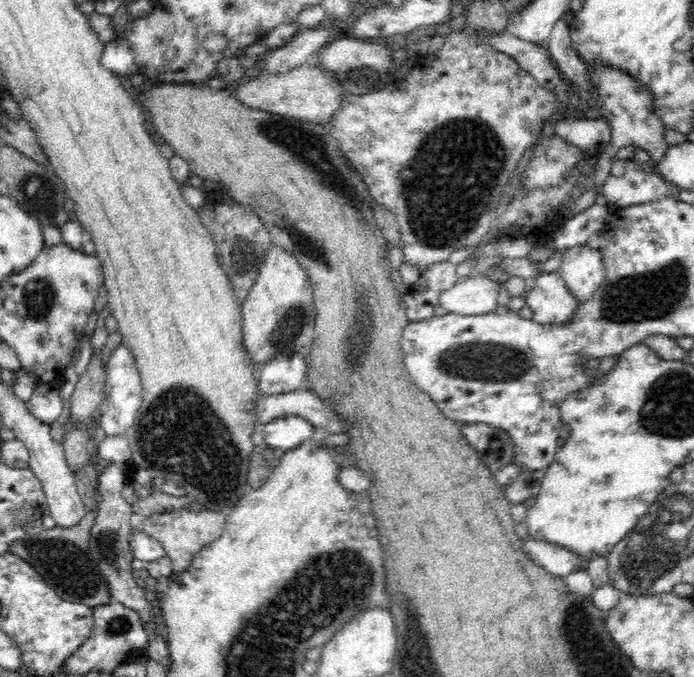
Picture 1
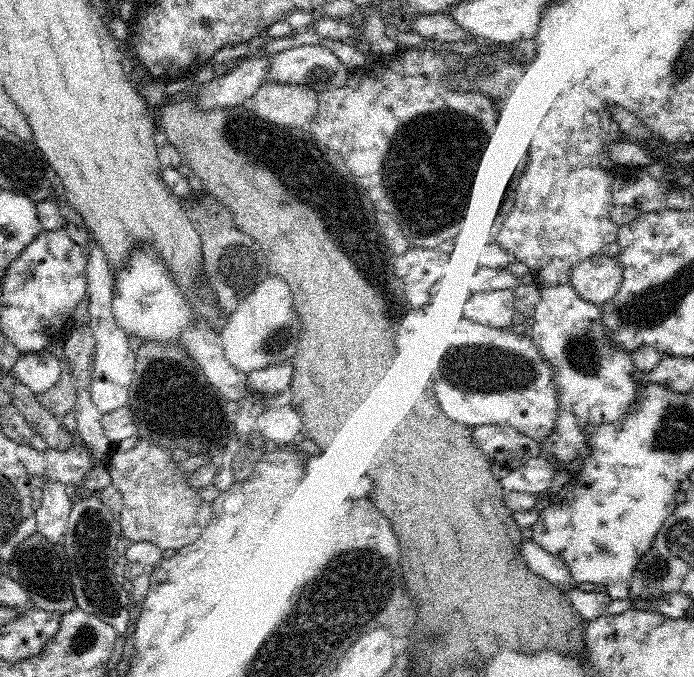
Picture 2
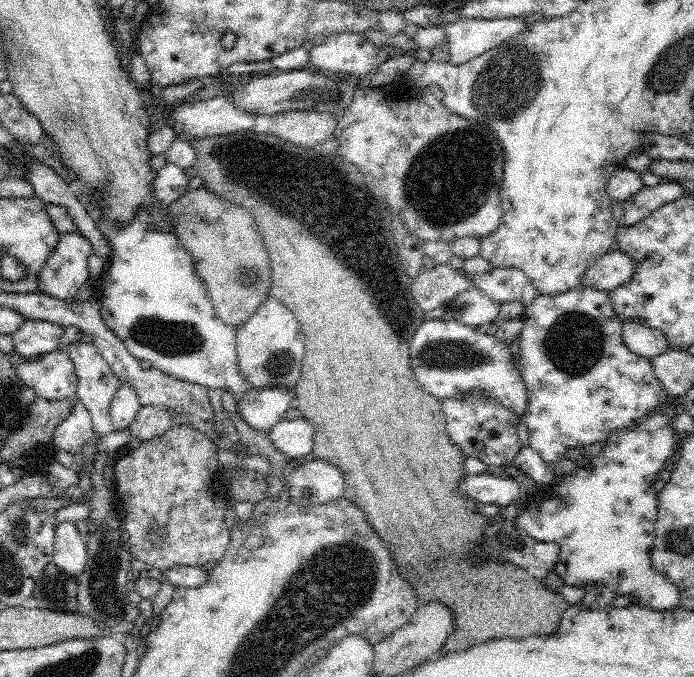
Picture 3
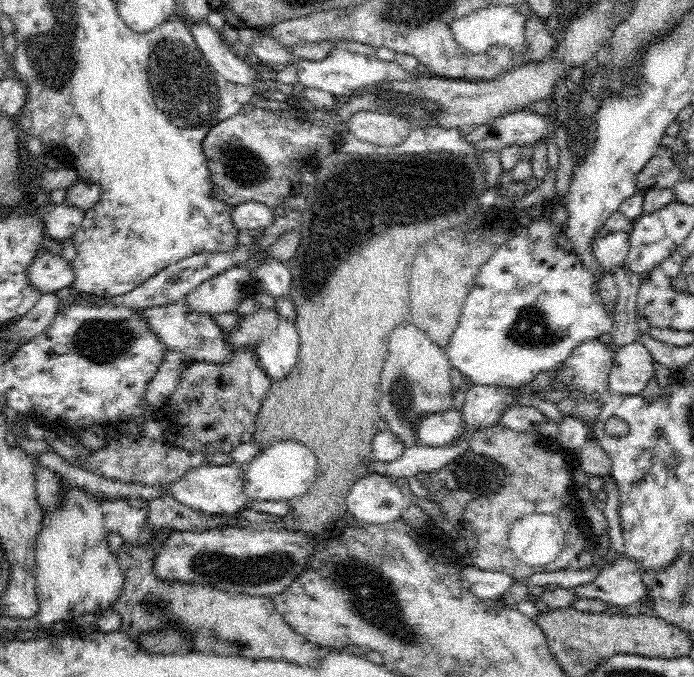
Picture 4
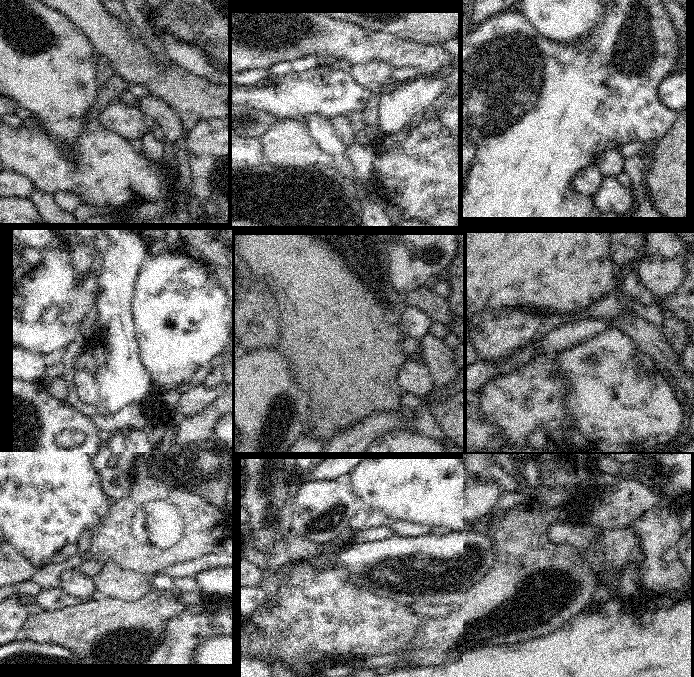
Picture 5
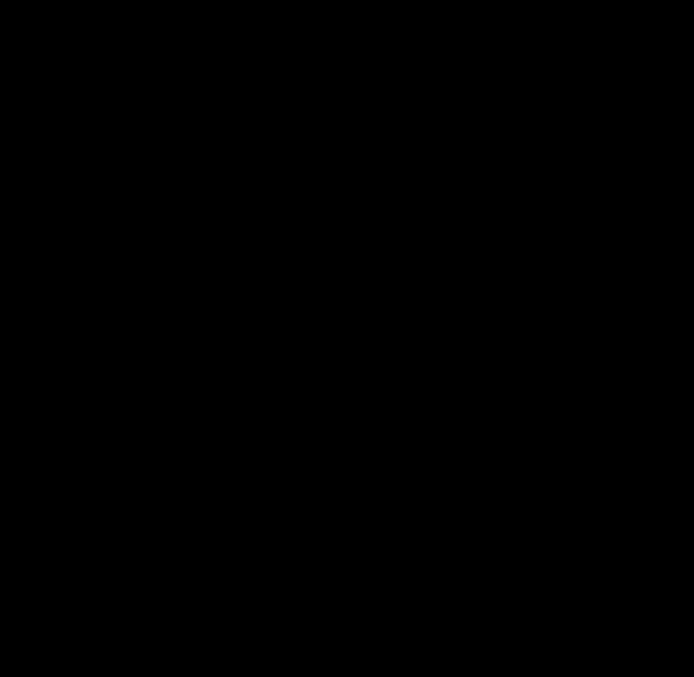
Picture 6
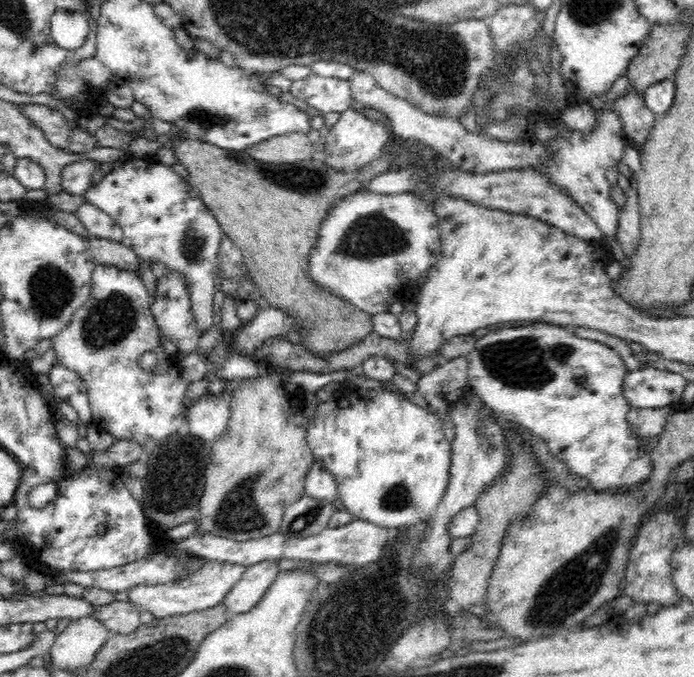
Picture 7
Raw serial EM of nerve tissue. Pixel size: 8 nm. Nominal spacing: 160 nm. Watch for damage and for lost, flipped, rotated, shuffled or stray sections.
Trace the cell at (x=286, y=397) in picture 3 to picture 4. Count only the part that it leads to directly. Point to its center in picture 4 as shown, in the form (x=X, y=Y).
(x=442, y=429)

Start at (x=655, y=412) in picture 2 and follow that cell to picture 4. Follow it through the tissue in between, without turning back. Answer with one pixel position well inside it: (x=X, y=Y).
(x=74, y=569)

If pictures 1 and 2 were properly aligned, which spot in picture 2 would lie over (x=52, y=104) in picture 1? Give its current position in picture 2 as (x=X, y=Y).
(x=54, y=98)

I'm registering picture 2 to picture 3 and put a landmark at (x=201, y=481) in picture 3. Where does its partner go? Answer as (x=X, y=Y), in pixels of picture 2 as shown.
(x=186, y=472)

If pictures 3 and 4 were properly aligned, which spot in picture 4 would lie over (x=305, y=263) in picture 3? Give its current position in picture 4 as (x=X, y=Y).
(x=384, y=262)

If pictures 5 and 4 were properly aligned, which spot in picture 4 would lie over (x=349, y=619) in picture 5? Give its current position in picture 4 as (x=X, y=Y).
(x=350, y=608)

